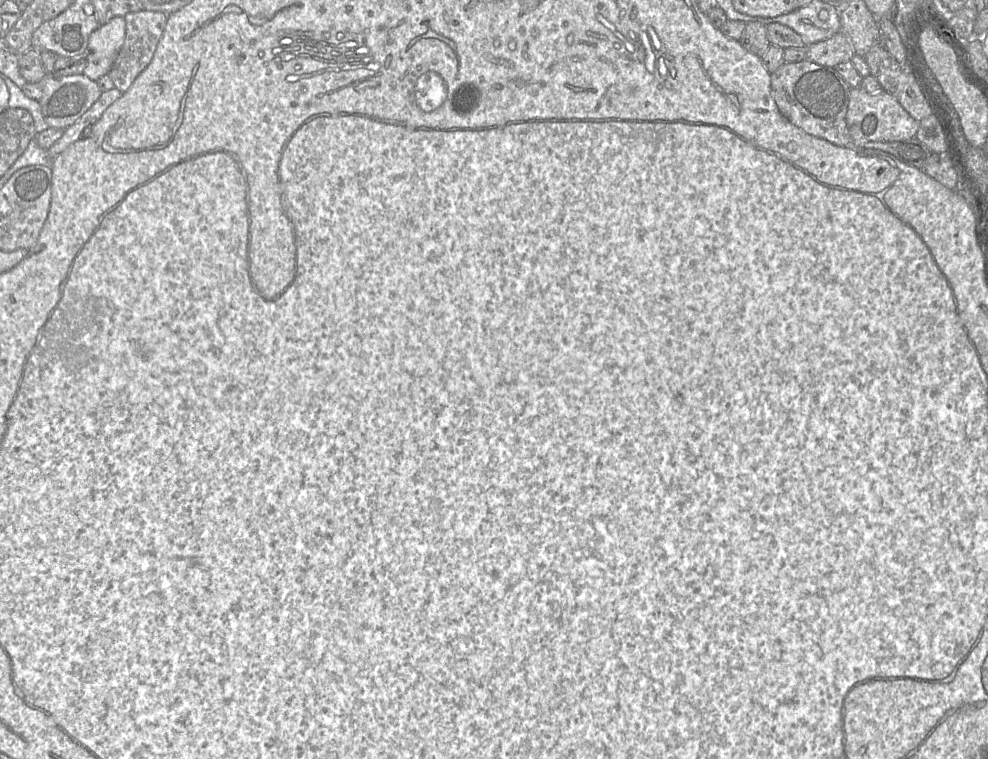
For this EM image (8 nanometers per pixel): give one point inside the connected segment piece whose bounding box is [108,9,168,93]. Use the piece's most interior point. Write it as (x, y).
(144, 28)

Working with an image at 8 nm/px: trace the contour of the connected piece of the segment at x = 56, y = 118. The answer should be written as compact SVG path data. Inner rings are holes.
M83 73L70 76L47 74L41 81L41 85L43 95L39 99L39 104L43 118L51 128L66 129L73 125L98 100L102 93L98 83Z

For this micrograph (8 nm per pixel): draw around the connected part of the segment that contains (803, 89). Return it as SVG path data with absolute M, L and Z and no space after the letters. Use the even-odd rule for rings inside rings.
M807 59L784 62L771 73L771 94L780 113L806 133L825 139L837 146L850 146L846 113L851 87L834 67L826 67Z

